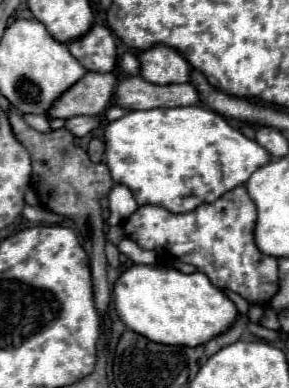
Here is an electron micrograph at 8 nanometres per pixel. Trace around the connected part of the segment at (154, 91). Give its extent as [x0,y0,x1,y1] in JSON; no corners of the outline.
[115,76,201,110]

